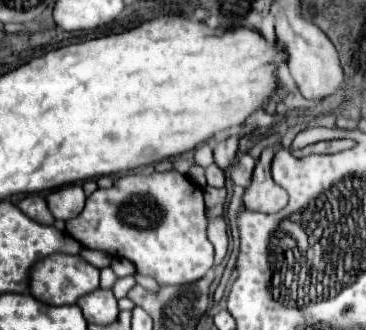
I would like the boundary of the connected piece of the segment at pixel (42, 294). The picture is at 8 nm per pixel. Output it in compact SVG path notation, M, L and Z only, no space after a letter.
M54 254L46 256L46 260L38 260L34 268L30 268L30 294L50 306L64 306L64 304L74 304L80 296L92 292L98 288L98 268L92 264L86 264L80 256L70 256L70 254Z

